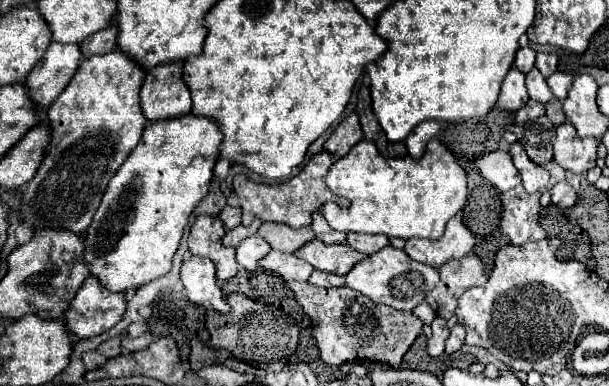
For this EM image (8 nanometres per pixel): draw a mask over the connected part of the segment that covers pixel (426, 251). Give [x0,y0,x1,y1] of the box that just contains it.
[405,214,475,268]

